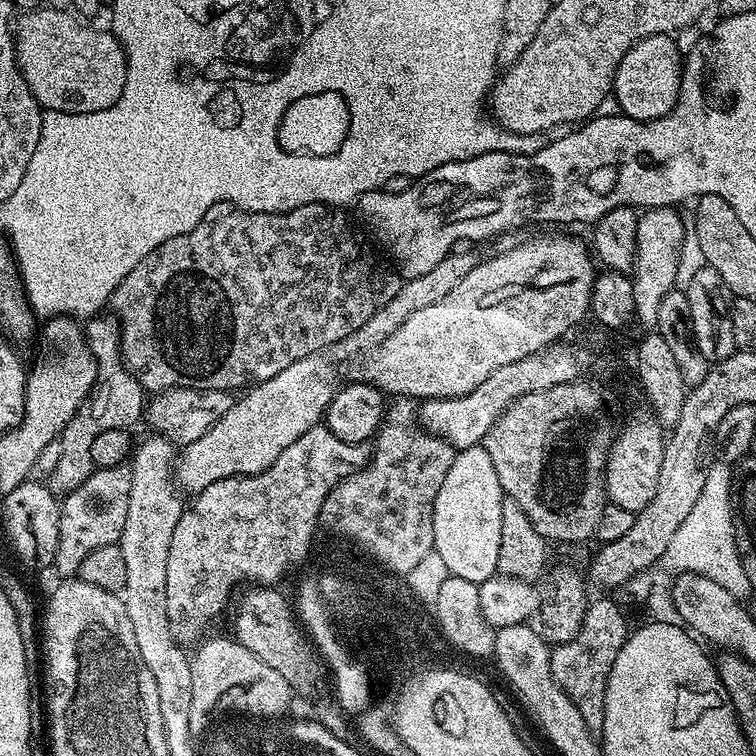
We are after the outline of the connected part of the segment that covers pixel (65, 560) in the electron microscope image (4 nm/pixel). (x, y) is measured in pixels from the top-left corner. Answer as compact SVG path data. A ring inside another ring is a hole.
M127 467L96 468L73 492L63 497L60 506L60 521L58 522L58 550L54 561L54 568L61 572L61 577L72 578L79 573L86 554L98 550L98 546L110 546L120 543L120 535L126 526L126 506L130 506L130 486L132 474Z

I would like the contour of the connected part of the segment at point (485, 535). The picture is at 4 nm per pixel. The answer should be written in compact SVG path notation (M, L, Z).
M482 446L459 449L450 466L446 470L446 478L442 478L442 486L434 498L434 542L432 543L443 561L449 576L466 578L466 582L481 584L497 575L498 546L502 546L502 506L505 494L498 482L498 474L490 462L490 454Z

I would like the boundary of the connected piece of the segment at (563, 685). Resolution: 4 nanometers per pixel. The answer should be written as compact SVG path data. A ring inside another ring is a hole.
M593 599L586 610L586 618L582 622L582 630L570 642L557 644L551 649L550 670L554 674L554 682L578 706L578 714L586 721L586 726L594 734L604 729L604 703L606 702L606 682L610 678L610 666L614 666L614 658L618 658L618 650L627 642L630 635L630 627L624 621L624 612L612 600Z

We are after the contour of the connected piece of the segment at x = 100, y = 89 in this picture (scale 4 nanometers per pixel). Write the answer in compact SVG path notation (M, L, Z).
M41 6L32 11L25 11L18 20L18 35L15 37L16 65L20 68L26 86L32 97L40 104L41 109L66 114L90 114L98 110L106 110L122 98L122 90L126 86L126 54L120 41L111 31L99 32L91 28L91 23L71 11L51 6Z

